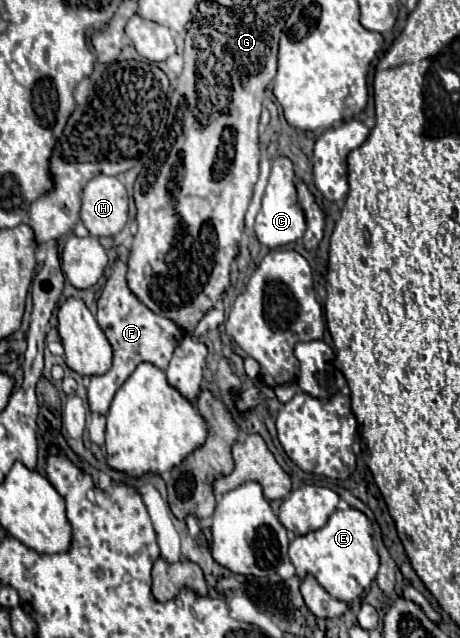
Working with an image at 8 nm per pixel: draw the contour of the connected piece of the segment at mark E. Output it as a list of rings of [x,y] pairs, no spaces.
[[[335,510],[329,522],[307,536],[299,536],[289,546],[289,558],[297,570],[299,580],[313,576],[333,598],[341,602],[353,602],[359,598],[365,588],[371,586],[379,570],[379,556],[373,548],[373,530],[369,518],[355,510]]]

